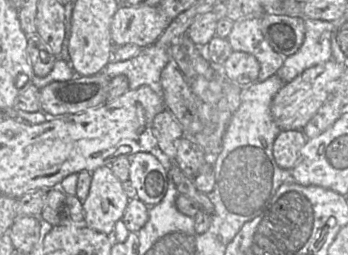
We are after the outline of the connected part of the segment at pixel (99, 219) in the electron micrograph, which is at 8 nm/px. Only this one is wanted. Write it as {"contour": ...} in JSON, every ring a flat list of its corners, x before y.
{"contour":[[101,166,91,174,89,193,83,202,83,224,95,231,112,235,130,199,110,166]]}

